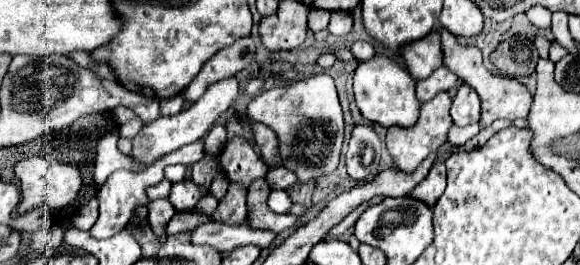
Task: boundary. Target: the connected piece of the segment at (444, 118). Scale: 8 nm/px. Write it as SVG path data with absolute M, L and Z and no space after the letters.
M439 93L431 101L427 101L427 103L421 105L421 115L419 115L419 119L417 119L415 125L411 125L407 129L399 129L395 125L395 127L391 127L387 131L387 149L393 155L393 159L395 159L395 163L397 163L397 167L401 171L407 171L407 173L415 171L417 165L429 153L435 153L447 141L447 131L453 125L449 109L451 109L451 97L449 97L449 93Z

